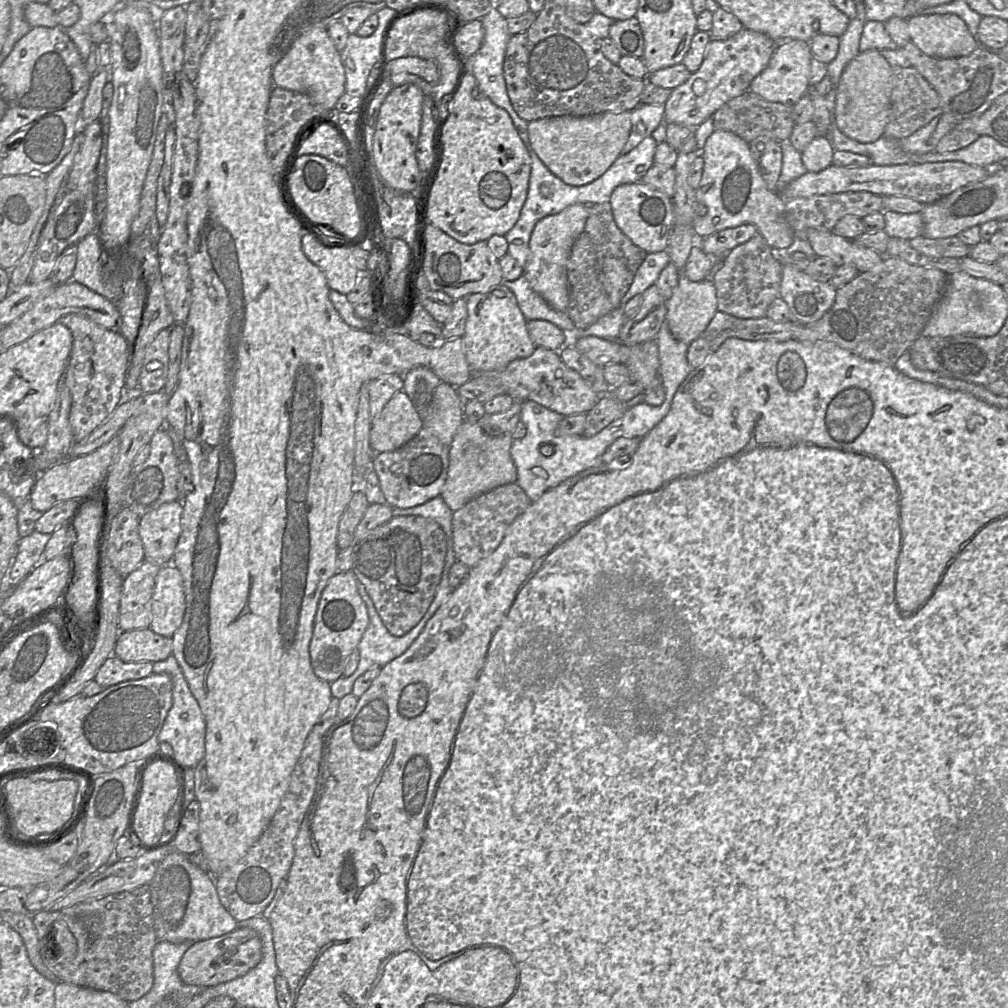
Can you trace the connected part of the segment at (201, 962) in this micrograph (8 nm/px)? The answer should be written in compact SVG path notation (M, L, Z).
M237 927L228 934L195 942L183 954L178 965L178 974L187 985L216 986L245 975L261 958L261 940L258 934L250 928Z

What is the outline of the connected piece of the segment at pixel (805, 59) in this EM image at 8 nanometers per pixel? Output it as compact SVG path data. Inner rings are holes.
M802 40L779 42L767 67L752 80L749 90L769 102L794 106L809 91L808 77L812 57L810 42Z

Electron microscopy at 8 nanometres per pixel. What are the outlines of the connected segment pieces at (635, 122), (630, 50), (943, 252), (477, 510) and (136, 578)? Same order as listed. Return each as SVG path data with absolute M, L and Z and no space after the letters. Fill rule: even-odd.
M639 104L631 111L631 132L622 149L626 154L634 149L646 137L652 135L653 131L664 121L664 104Z
M636 16L614 21L609 29L609 37L616 44L622 56L642 58L644 38Z
M923 235L909 241L912 248L933 258L962 258L969 256L970 247L958 236L943 239L930 239Z
M514 482L483 493L453 511L451 546L457 562L471 568L489 556L500 545L509 526L532 502L526 492Z
M144 561L124 578L119 608L120 631L149 628L151 599L156 576L162 566Z

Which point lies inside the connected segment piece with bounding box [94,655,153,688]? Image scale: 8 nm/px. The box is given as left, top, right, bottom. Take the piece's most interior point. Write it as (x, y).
(114, 671)

